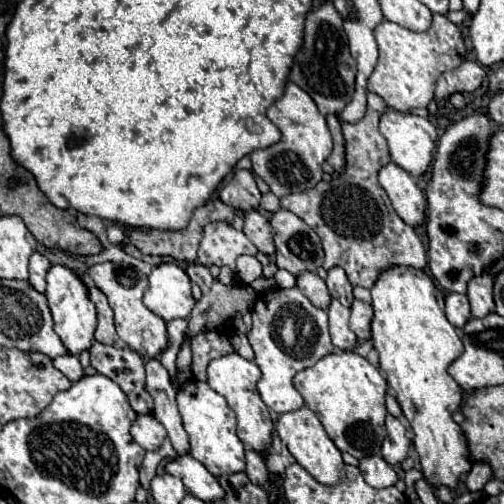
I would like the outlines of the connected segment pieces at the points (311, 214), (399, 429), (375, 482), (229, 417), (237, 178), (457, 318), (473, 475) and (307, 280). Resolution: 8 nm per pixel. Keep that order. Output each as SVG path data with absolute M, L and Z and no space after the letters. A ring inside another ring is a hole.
M367 92L367 112L359 122L347 124L339 118L347 154L343 174L339 174L333 182L319 182L311 190L281 198L283 208L297 214L319 234L325 252L323 268L329 270L333 266L341 266L347 272L349 282L363 288L371 288L379 274L393 266L413 266L419 270L427 266L427 254L419 236L399 218L385 190L377 182L377 172L389 162L387 142L379 132L379 116L385 108L387 104L383 98Z
M387 414L387 438L383 442L383 458L387 458L387 462L391 462L391 466L401 464L407 458L411 440L407 438L407 430L405 426L391 414Z
M365 456L359 464L363 478L373 488L389 488L397 482L395 470L381 456Z
M191 378L179 392L177 404L183 418L183 426L189 434L191 456L199 460L213 476L225 476L245 470L245 448L237 438L237 420L235 412L229 408L227 400L209 388L207 382L199 382Z
M235 170L233 178L221 186L219 198L237 210L249 212L249 210L259 208L261 192L249 170Z
M447 294L445 296L445 316L455 328L463 328L465 322L471 318L469 300L465 294Z
M473 464L471 472L467 474L465 484L467 484L469 492L479 492L479 490L483 490L483 486L487 484L487 480L491 476L493 476L493 472L491 472L489 464Z
M301 272L295 276L297 278L297 288L321 310L329 308L331 294L327 290L327 284L315 274L315 272Z

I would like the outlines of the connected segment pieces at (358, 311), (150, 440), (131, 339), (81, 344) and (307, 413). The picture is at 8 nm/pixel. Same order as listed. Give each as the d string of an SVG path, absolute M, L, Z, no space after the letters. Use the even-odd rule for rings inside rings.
M355 300L351 306L351 330L357 334L359 340L371 338L371 320L373 320L373 308L371 304L365 304L361 300Z
M145 414L145 416L137 416L137 420L133 422L131 436L145 450L159 450L167 432L159 420L155 420L151 414Z
M113 262L91 266L89 276L95 282L95 286L107 296L109 306L115 312L115 328L119 338L125 344L129 344L135 352L139 352L143 358L157 358L167 348L167 330L165 330L165 320L153 314L143 304L143 294L149 288L147 276L141 272L135 272L129 266L119 266Z
M53 264L51 270L47 272L45 296L47 296L49 310L53 314L55 332L63 340L65 348L73 356L79 356L83 350L89 350L93 344L93 332L97 326L97 312L95 312L95 304L89 300L89 290L85 282L71 268L63 264Z
M307 406L299 408L299 410L293 410L293 412L287 412L287 414L281 414L275 428L279 432L281 442L287 444L287 448L293 454L293 458L297 460L297 464L303 466L317 482L321 482L325 486L335 486L339 482L339 472L343 468L341 452L331 442L331 438L327 436L319 418Z

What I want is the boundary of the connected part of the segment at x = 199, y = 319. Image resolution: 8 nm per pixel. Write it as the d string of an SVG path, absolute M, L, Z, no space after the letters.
M191 264L187 266L187 274L192 283L197 284L202 292L202 297L195 308L193 308L193 314L189 318L189 328L185 332L187 338L193 338L197 336L199 332L207 332L207 330L221 330L221 328L227 328L231 322L233 322L233 316L237 312L243 312L243 310L251 310L253 308L253 302L255 302L255 290L251 286L243 286L243 284L231 284L231 286L225 286L221 284L219 280L213 280L210 270L207 266L201 264Z

